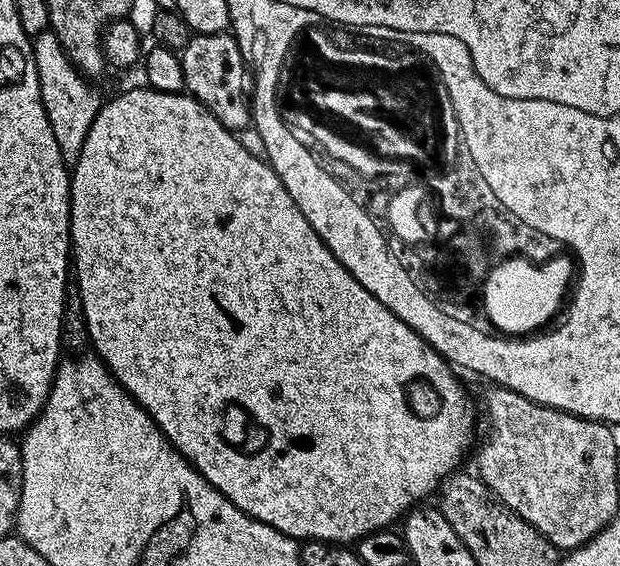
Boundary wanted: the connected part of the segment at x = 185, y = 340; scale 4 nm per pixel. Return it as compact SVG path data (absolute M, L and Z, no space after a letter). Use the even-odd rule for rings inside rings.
M148 86L142 88L129 88L122 96L117 96L114 100L106 99L102 103L99 114L95 114L95 122L91 122L91 130L87 130L87 142L83 142L83 150L77 160L72 161L71 175L69 177L69 239L71 241L71 268L75 273L75 279L79 286L79 294L82 296L83 310L86 314L86 326L89 328L89 339L92 351L99 359L109 367L109 372L113 377L126 388L137 403L151 414L153 421L159 426L159 430L173 443L174 450L177 451L185 461L196 468L197 473L219 494L223 494L239 510L243 510L251 518L279 530L283 534L293 537L298 542L315 540L324 542L330 546L349 546L358 542L363 537L371 535L372 532L380 532L388 529L391 524L398 523L414 506L420 505L429 495L431 497L438 491L441 481L449 473L458 471L461 460L461 451L469 444L469 435L473 432L473 400L469 397L467 389L461 385L461 380L456 376L458 373L451 367L449 361L444 360L437 351L432 348L427 341L419 338L407 322L399 322L375 294L367 294L359 282L346 270L341 263L331 254L331 250L315 234L311 222L303 218L299 206L291 202L291 194L279 182L279 178L269 167L268 163L259 158L251 158L243 146L239 146L236 135L224 128L210 112L206 112L205 107L198 100L193 99L188 94L181 92L160 92ZM413 380L413 408L409 405L409 383Z

